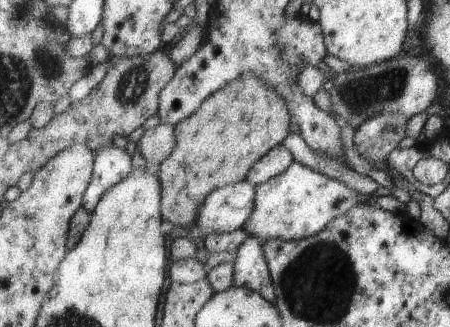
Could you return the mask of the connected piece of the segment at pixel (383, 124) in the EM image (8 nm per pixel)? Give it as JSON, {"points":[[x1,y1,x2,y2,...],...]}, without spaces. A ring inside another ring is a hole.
{"points":[[393,111,377,113,377,117,369,117,369,121,362,123,355,133,355,145,357,145,361,156,369,162,386,163,391,151,395,151,399,147,399,143,407,137,409,121,409,117,405,117,403,113,394,113]]}

